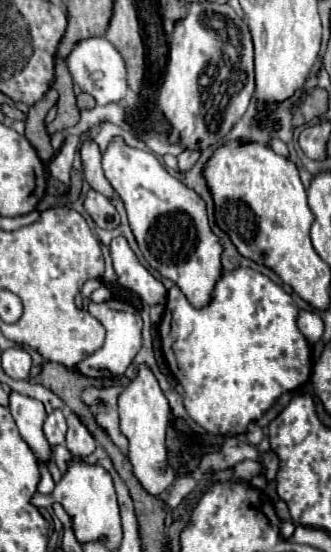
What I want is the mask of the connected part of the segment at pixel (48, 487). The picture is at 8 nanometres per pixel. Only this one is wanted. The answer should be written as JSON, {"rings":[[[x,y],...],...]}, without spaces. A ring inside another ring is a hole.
{"rings":[[[38,461],[38,469],[40,469],[40,481],[38,481],[38,493],[44,493],[44,495],[50,495],[52,493],[52,489],[54,489],[54,481],[52,481],[52,475],[50,475],[50,471],[44,467],[44,463],[42,461]]]}

